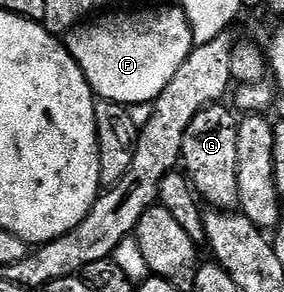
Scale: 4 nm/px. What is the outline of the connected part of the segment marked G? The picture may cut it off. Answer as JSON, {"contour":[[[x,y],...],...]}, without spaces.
{"contour":[[[225,105],[203,109],[193,118],[191,125],[187,125],[187,133],[183,133],[183,170],[189,176],[198,196],[218,211],[233,211],[239,208],[239,119],[232,110],[230,111]]]}

